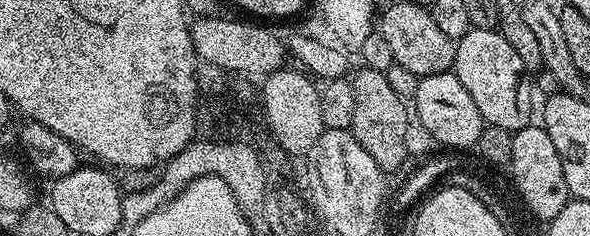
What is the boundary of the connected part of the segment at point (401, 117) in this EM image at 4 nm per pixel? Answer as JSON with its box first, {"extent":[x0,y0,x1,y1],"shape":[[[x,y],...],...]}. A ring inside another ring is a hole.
{"extent":[349,66,409,168],"shape":[[[366,66],[350,77],[353,90],[353,122],[349,131],[365,146],[369,157],[375,157],[383,167],[392,168],[403,157],[404,123],[409,119],[409,104],[386,82],[385,72]]]}

